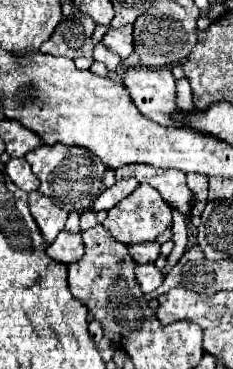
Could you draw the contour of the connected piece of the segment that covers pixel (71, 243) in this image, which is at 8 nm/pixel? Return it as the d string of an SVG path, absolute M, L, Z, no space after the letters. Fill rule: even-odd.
M62 230L58 238L46 248L46 254L62 264L72 264L84 254L84 242L82 234L72 234Z

